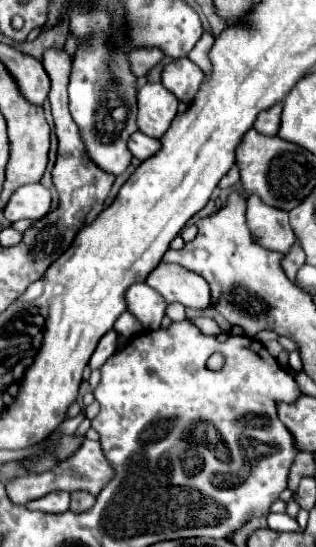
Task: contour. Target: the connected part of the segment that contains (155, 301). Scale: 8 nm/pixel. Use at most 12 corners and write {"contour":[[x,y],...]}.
{"contour":[[146,283],[128,289],[128,311],[146,331],[160,327],[166,303]]}

